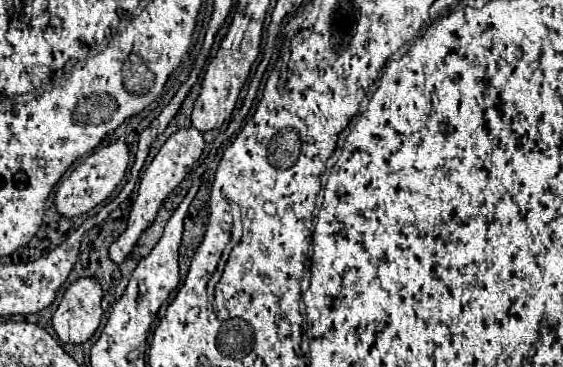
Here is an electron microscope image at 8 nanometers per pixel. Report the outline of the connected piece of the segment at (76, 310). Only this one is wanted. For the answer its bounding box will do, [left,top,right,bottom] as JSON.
[52,279,102,343]

